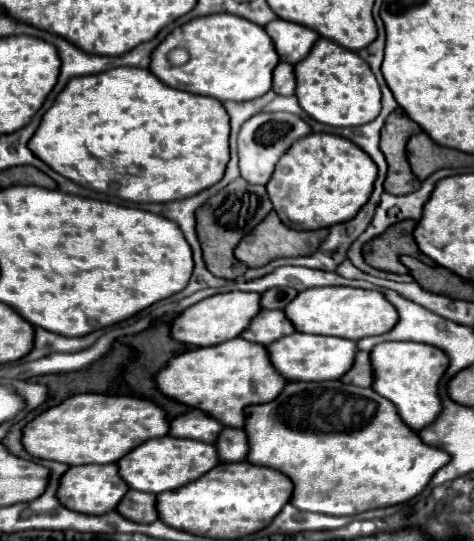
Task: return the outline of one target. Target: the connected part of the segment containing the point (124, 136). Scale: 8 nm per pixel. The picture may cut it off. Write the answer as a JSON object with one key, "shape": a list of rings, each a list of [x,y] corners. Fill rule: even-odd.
{"shape":[[[112,68],[112,70],[100,72],[100,74],[72,78],[66,84],[66,88],[58,94],[58,98],[54,100],[50,110],[42,116],[42,122],[40,122],[38,130],[34,132],[34,136],[30,140],[30,150],[40,160],[44,160],[52,170],[56,170],[58,174],[66,176],[72,182],[78,182],[84,188],[92,188],[92,190],[98,190],[98,192],[108,192],[112,182],[128,184],[134,178],[134,174],[138,174],[138,176],[154,174],[156,180],[160,180],[160,200],[156,200],[156,202],[170,202],[170,200],[190,198],[192,194],[198,194],[198,192],[202,192],[202,190],[206,190],[206,188],[210,188],[210,186],[214,186],[216,182],[222,180],[226,164],[230,160],[228,140],[230,140],[230,118],[228,118],[228,114],[226,114],[226,110],[224,110],[220,100],[208,98],[208,96],[198,96],[198,94],[188,94],[188,92],[170,88],[164,82],[160,82],[150,70],[142,70],[142,68]]]}

